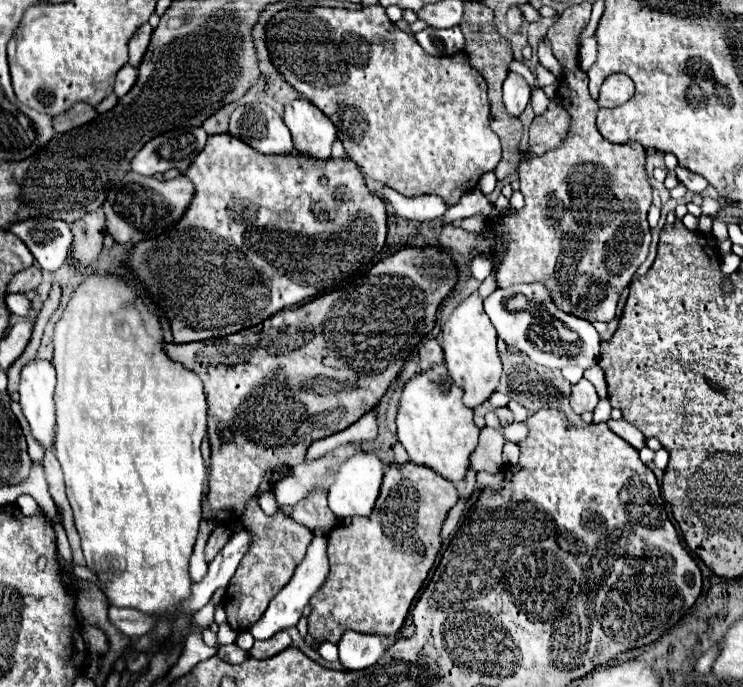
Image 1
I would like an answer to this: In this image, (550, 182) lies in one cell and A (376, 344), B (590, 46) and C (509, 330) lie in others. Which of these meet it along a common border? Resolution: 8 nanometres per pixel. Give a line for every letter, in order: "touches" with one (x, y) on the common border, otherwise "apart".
A: touches (445, 249)
B: touches (578, 59)
C: touches (550, 297)

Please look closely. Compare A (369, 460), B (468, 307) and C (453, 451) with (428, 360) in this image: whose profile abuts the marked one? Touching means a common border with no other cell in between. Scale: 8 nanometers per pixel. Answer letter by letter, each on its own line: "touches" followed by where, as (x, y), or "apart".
A: apart
B: touches (443, 351)
C: touches (431, 367)

